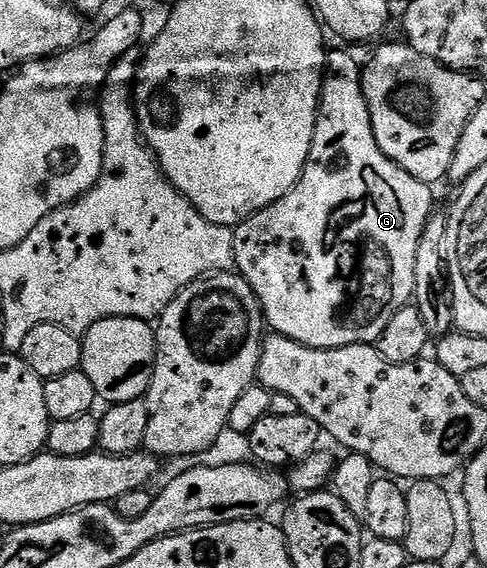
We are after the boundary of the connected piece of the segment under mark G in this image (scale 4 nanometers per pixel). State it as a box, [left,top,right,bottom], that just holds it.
[234,51,435,348]

